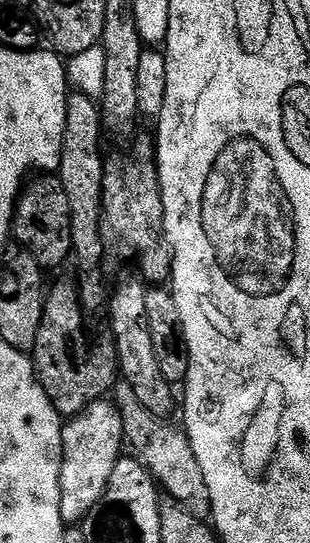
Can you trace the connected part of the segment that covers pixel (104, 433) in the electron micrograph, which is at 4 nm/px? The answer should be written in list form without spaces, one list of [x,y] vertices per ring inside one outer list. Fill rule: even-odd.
[[[98,401],[72,416],[64,424],[61,436],[63,461],[59,481],[59,513],[65,524],[77,525],[86,519],[99,497],[103,497],[107,481],[111,481],[111,472],[123,455],[121,447],[125,443],[125,426],[120,411],[112,402]]]

